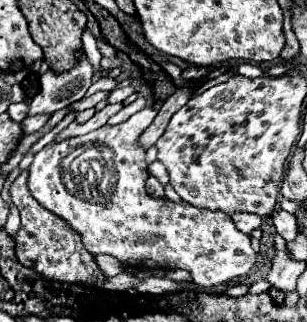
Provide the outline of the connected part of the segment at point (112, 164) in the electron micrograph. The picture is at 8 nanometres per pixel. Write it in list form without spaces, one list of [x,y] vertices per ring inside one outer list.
[[[147,106],[145,110],[133,114],[129,120],[117,126],[107,124],[85,136],[75,136],[75,140],[81,140],[81,144],[73,144],[69,152],[65,152],[65,140],[45,146],[39,154],[35,154],[35,160],[29,168],[31,196],[41,206],[67,220],[71,228],[81,234],[83,244],[91,254],[111,254],[123,266],[163,268],[163,270],[183,268],[191,274],[193,284],[197,284],[199,288],[213,288],[231,278],[247,274],[255,264],[251,236],[241,232],[233,224],[231,216],[219,210],[217,212],[201,210],[187,202],[169,202],[167,198],[151,198],[145,192],[145,180],[149,174],[145,170],[147,168],[145,150],[139,146],[137,140],[141,132],[153,122],[155,116],[157,110],[153,106]]]

